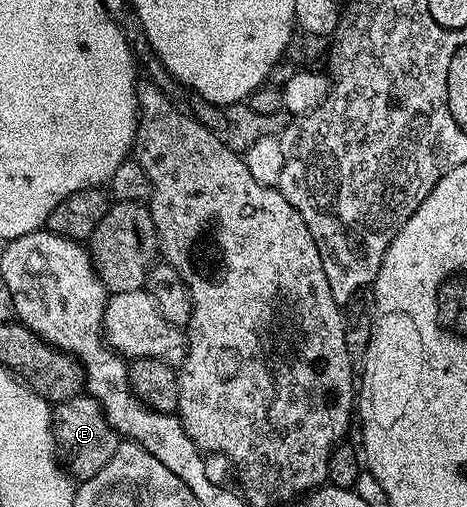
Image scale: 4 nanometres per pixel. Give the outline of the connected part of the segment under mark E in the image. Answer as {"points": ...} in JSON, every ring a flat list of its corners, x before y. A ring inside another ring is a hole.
{"points":[[81,394,61,404,51,405,52,434,56,438,56,447,62,453,62,464,70,473,73,481,83,482,94,478,118,450,122,438,106,422,102,406,93,396]]}

